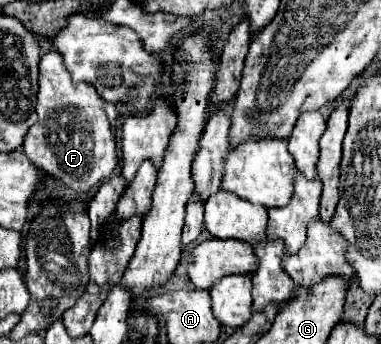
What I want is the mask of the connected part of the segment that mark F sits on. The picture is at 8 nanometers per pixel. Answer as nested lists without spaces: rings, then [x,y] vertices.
[[[50,49],[40,59],[38,123],[24,139],[24,153],[42,171],[50,173],[76,193],[84,195],[104,183],[118,165],[116,155],[116,107],[104,101],[86,81],[72,81],[58,51]]]

